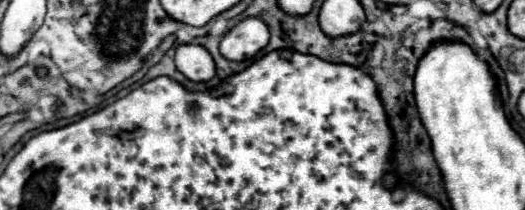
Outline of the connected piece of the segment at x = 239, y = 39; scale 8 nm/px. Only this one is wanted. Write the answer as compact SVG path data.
M248 17L222 37L220 53L230 61L244 61L264 49L268 45L268 37L266 25L254 17Z

